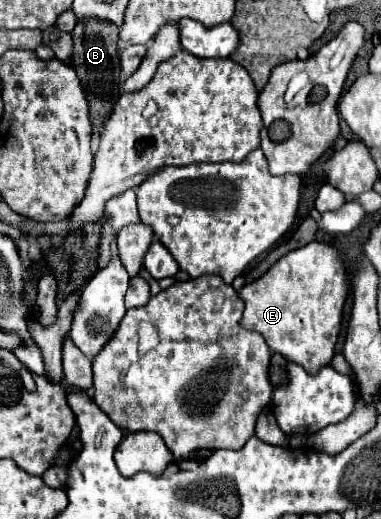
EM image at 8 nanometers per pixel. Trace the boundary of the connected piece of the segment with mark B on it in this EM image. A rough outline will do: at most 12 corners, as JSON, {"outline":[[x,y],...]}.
{"outline":[[78,21],[70,65],[94,133],[122,85],[118,27]]}

